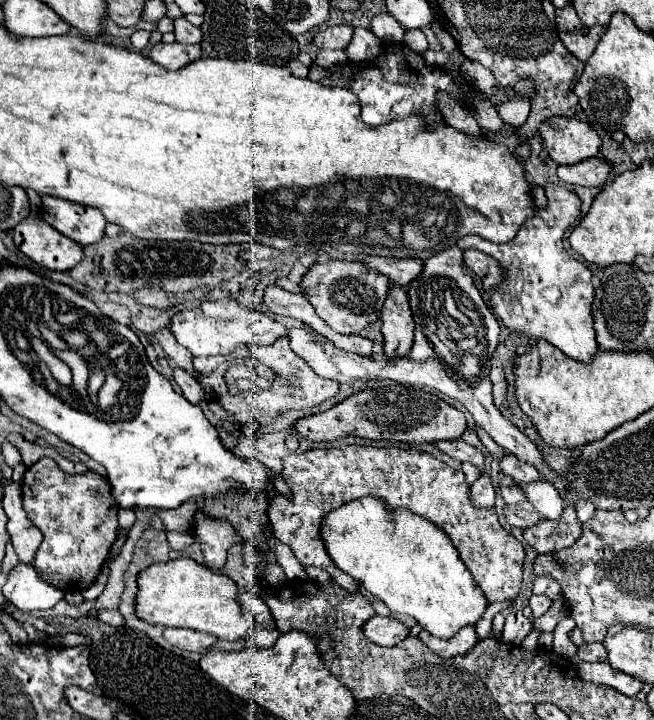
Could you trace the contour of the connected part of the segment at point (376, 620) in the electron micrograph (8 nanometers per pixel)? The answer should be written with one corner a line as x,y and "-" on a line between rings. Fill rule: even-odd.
372,616
362,626
362,632
370,642
378,646
394,646
408,636
408,628
404,624
400,624
394,618
382,618
382,616

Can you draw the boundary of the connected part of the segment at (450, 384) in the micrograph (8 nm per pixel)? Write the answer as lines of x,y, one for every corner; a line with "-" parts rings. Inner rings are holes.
458,246
444,250
428,260
424,260
424,268
416,280
412,280
406,288
410,298
410,310
414,314
416,332
414,332
414,346
410,356
394,358
394,360
372,360
342,348
336,348
326,336
314,332
312,328
292,328
288,332
290,348
298,352
300,358
308,362
308,366
336,382
356,382
356,380
374,380
374,378
390,378
400,384
432,388
462,402
470,414
474,416
476,426
484,428
496,444
500,444
506,452
516,454
516,458
532,464
544,476
544,480
552,482
560,492
568,490
568,480
558,478
544,462
536,446
510,422
506,420
500,410
492,402
492,382
490,382
490,360
498,346
500,326
494,314
484,304
478,288
474,286
472,276
464,270
464,256

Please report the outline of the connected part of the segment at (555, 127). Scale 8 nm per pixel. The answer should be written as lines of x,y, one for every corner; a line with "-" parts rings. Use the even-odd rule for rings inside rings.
554,116
540,124
542,148
556,164
578,164
598,156
602,146
600,136
582,120

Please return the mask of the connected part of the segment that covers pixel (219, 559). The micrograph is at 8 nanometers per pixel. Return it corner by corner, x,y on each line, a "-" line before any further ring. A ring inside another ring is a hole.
196,512
196,534
202,542
202,552
206,566
210,570
220,570
226,564
226,550
236,542
236,534
228,522
214,520

